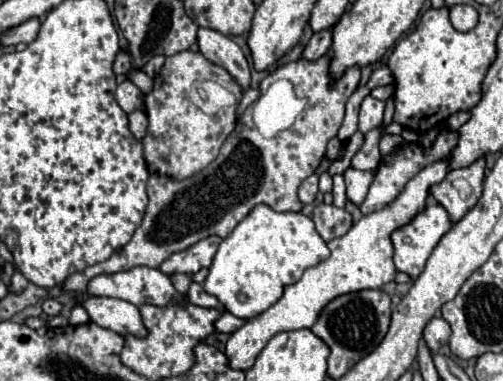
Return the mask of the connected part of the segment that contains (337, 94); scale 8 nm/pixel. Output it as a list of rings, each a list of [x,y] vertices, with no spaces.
[[[329,55],[317,61],[299,59],[271,71],[261,81],[261,91],[265,91],[265,87],[269,87],[269,83],[275,83],[277,79],[287,79],[293,83],[295,95],[307,99],[307,107],[301,117],[295,119],[293,127],[281,131],[273,139],[265,139],[257,131],[255,123],[243,123],[245,119],[241,117],[235,131],[223,143],[219,157],[205,171],[193,175],[193,179],[171,181],[163,175],[151,175],[147,181],[149,205],[143,223],[137,227],[133,239],[125,247],[121,247],[119,253],[115,251],[107,261],[91,265],[67,277],[61,285],[63,291],[85,293],[89,281],[97,275],[129,271],[141,265],[157,269],[173,253],[185,251],[209,235],[227,237],[239,225],[239,221],[243,221],[259,203],[265,203],[279,213],[301,211],[303,203],[297,197],[297,189],[303,179],[315,173],[321,159],[325,157],[329,139],[337,135],[337,129],[343,123],[345,103],[353,95],[361,79],[359,67],[349,67],[339,81],[331,81],[327,65]]]

